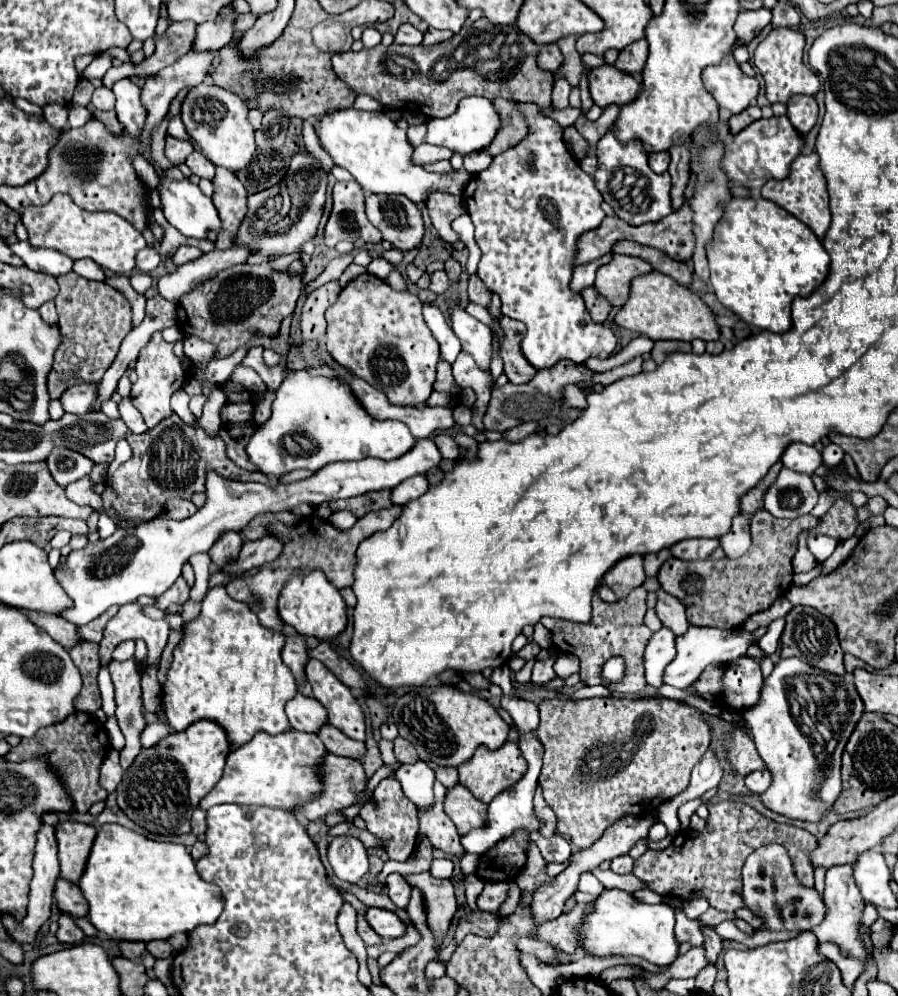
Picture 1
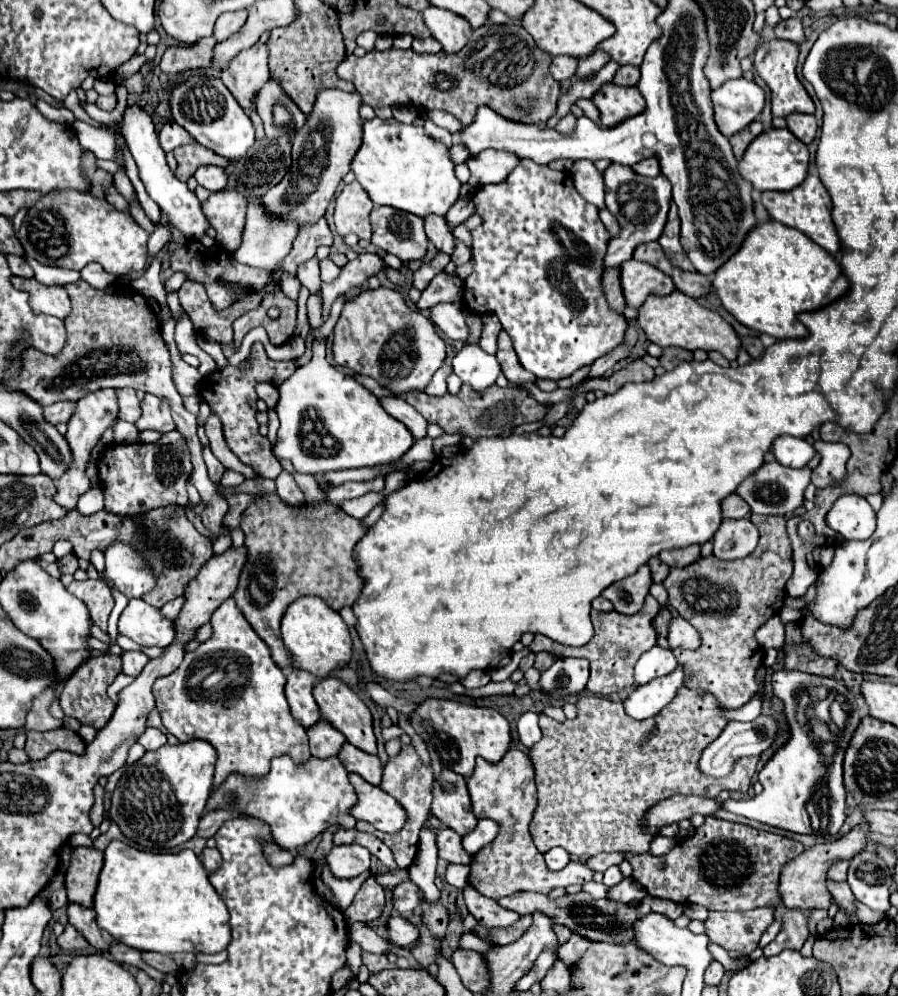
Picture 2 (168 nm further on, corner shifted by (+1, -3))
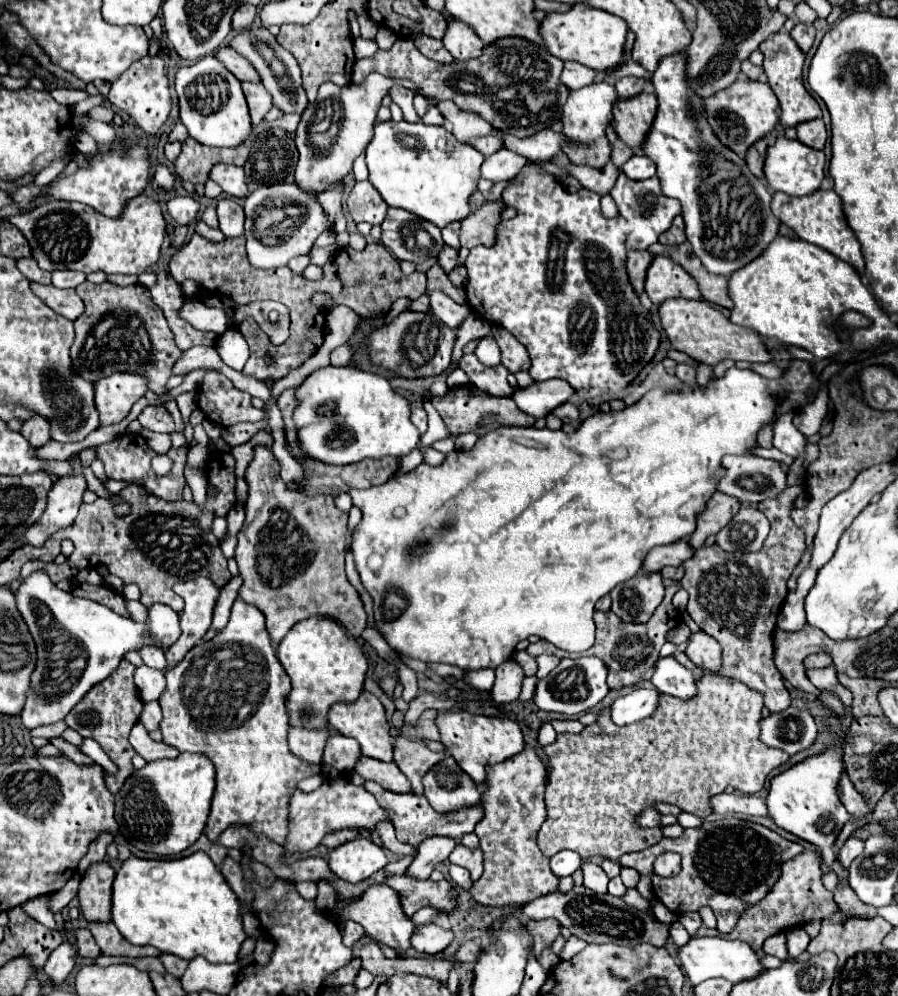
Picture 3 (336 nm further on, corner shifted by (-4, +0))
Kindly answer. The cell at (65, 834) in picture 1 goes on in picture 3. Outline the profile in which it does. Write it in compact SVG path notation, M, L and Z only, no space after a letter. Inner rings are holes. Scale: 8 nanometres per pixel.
M108 862L90 866L86 876L80 882L78 900L80 910L88 922L110 922L110 900L112 900L112 882L116 872Z

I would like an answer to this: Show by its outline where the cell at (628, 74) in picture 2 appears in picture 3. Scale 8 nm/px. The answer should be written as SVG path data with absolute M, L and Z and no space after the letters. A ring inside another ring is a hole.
M634 76L616 80L618 98L622 98L622 100L632 98L632 96L638 96L638 94L644 90L644 86L646 86L646 80L642 80L642 78L634 78Z

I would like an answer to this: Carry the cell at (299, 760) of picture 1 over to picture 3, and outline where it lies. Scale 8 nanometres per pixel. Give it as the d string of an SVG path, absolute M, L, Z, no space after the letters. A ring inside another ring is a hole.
M342 776L336 780L336 790L330 790L332 782L324 782L322 788L304 794L300 790L294 790L292 798L290 798L290 834L286 838L286 846L284 850L288 852L306 852L312 850L320 844L320 840L334 830L344 830L344 828L352 828L356 832L368 830L370 838L374 844L382 846L382 838L376 832L376 826L380 822L390 820L390 816L386 814L386 810L380 808L380 804L376 802L376 798L360 786L354 786L350 782L350 778Z

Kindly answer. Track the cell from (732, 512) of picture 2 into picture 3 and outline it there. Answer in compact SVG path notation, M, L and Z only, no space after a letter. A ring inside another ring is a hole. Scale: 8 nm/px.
M716 492L714 496L710 496L706 508L702 510L702 514L698 514L698 524L696 524L696 530L688 538L688 544L692 548L702 548L704 540L710 534L720 532L730 522L730 518L738 512L738 506L740 506L738 500L722 492Z

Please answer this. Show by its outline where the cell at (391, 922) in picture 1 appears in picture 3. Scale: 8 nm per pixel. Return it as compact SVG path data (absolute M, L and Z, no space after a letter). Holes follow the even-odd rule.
M426 924L426 926L418 926L416 932L412 934L412 946L418 952L434 956L434 954L446 950L450 946L452 938L454 938L454 934L450 930L444 930L436 924Z

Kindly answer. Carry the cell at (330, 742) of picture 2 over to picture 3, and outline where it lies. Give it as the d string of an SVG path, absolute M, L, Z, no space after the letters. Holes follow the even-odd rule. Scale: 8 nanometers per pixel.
M342 734L330 736L322 756L324 764L334 766L342 774L348 774L354 770L358 760L360 760L360 744L354 738L346 738Z

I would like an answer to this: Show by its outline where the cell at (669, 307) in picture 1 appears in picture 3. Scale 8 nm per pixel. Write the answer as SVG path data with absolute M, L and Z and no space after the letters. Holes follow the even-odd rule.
M672 298L660 306L662 328L666 330L672 346L680 352L686 352L690 358L704 362L708 366L716 366L718 362L730 360L746 360L746 362L772 362L764 342L760 336L744 326L732 324L720 310L710 306L706 300L686 300Z

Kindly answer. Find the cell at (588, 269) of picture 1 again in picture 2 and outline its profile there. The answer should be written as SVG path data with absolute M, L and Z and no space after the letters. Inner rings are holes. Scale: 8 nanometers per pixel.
M611 163L603 171L605 179L605 205L607 209L615 215L615 219L621 225L621 233L609 241L605 259L603 259L603 269L619 267L621 263L631 259L637 243L647 243L659 239L665 221L667 221L667 211L669 211L669 199L671 199L671 183L665 179L665 175L659 177L641 177L637 175L629 165L619 165Z

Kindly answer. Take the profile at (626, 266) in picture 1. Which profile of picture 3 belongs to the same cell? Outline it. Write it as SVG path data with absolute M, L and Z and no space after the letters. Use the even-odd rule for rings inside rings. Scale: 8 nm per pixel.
M656 256L646 276L646 292L654 304L662 304L668 298L702 300L696 280L674 260Z

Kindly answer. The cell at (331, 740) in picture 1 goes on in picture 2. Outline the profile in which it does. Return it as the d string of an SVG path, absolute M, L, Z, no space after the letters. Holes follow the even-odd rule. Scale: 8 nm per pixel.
M345 743L341 747L341 751L337 753L337 759L341 759L341 763L343 763L343 767L347 771L361 775L371 785L379 785L381 783L381 771L383 771L383 767L381 767L377 755L363 753L361 749L353 747L351 743Z

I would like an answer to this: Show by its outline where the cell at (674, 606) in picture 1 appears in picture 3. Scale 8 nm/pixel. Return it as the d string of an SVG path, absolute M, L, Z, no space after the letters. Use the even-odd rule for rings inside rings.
M698 632L690 636L690 644L686 648L686 656L702 670L708 672L718 672L718 668L722 666L722 648L718 644L718 640L714 640L712 636Z

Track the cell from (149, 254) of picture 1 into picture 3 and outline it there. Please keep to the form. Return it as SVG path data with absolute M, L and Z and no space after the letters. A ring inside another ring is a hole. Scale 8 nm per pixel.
M172 196L168 200L168 212L170 212L170 216L178 224L182 224L182 226L190 224L196 218L198 208L200 208L200 204L192 196Z

